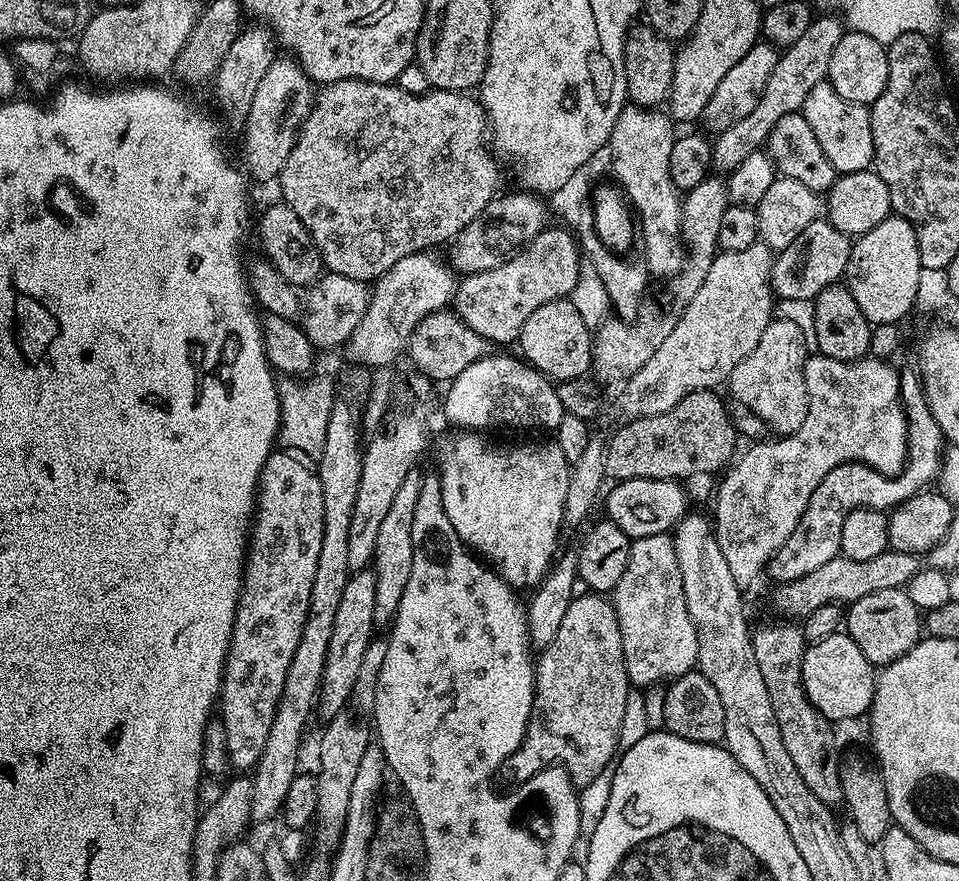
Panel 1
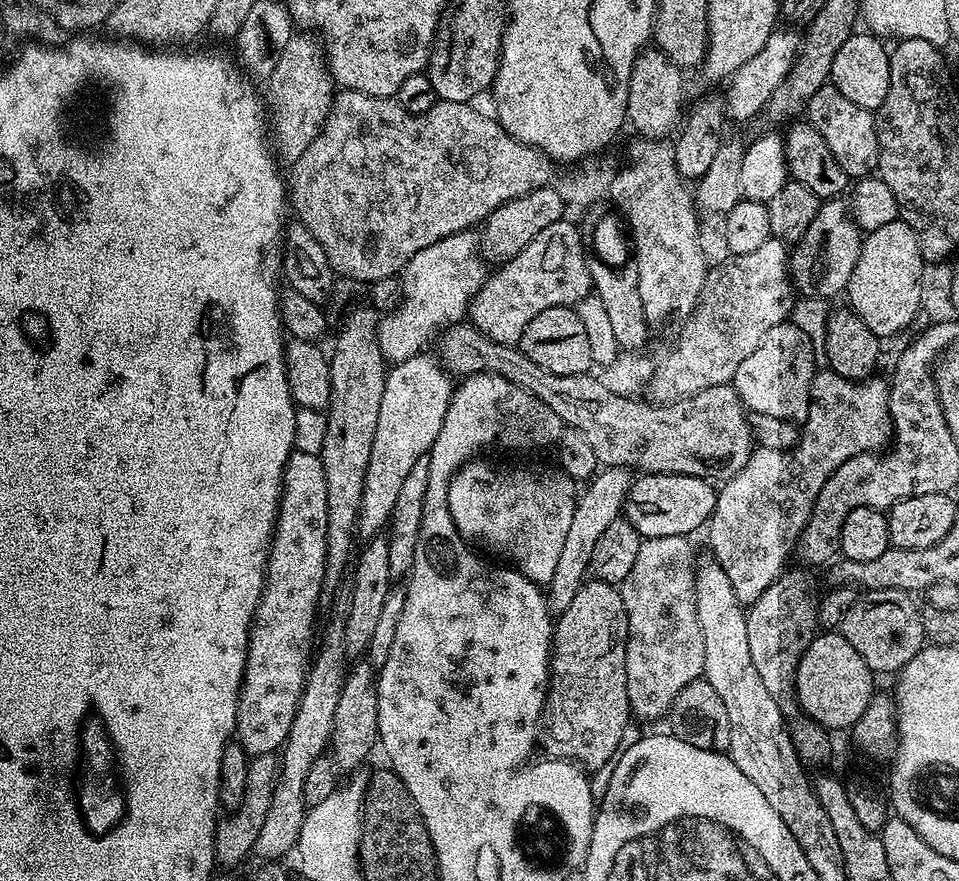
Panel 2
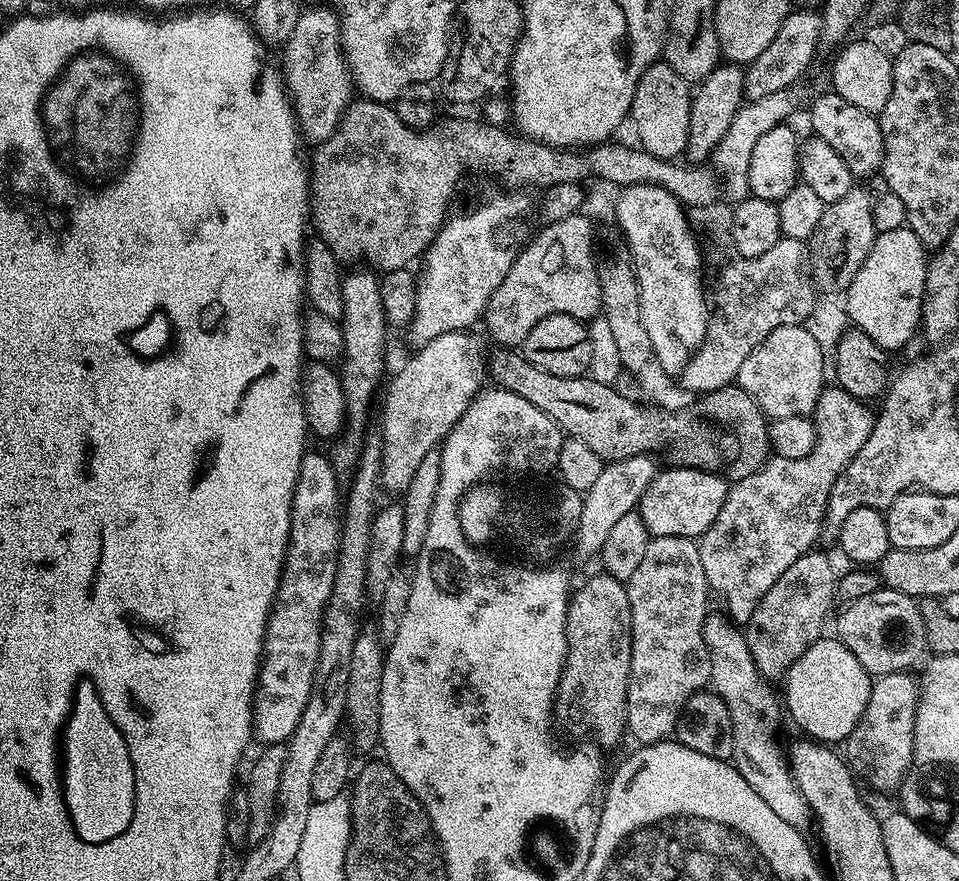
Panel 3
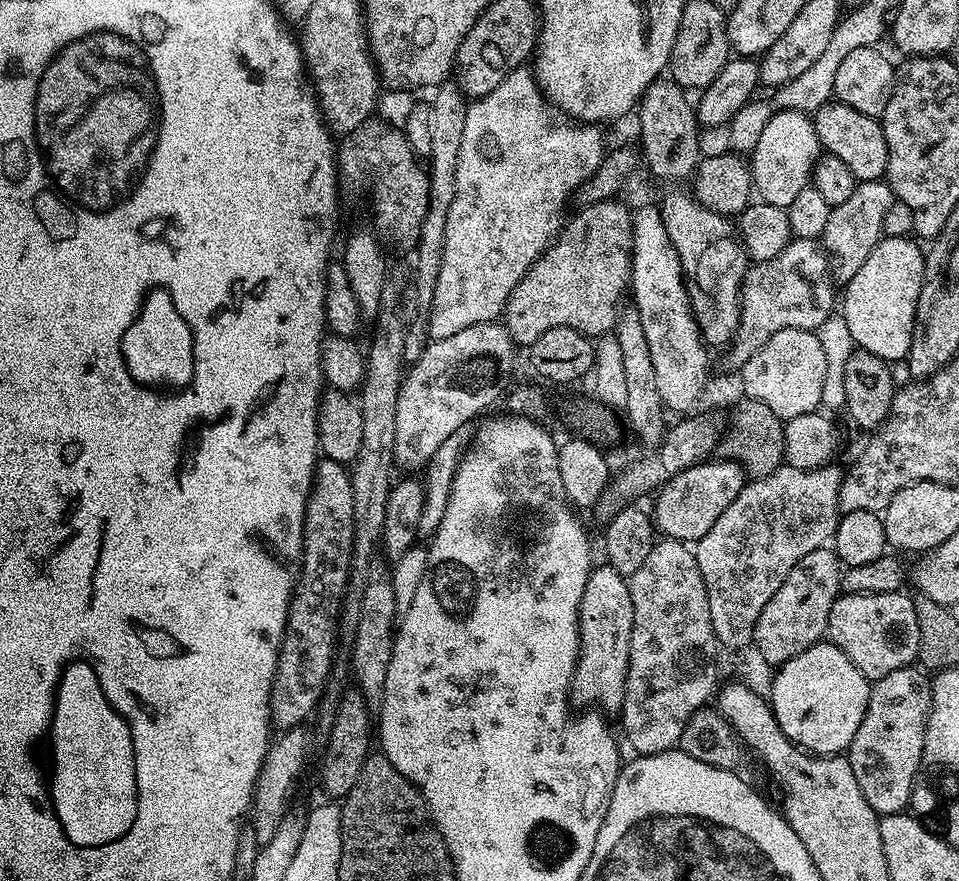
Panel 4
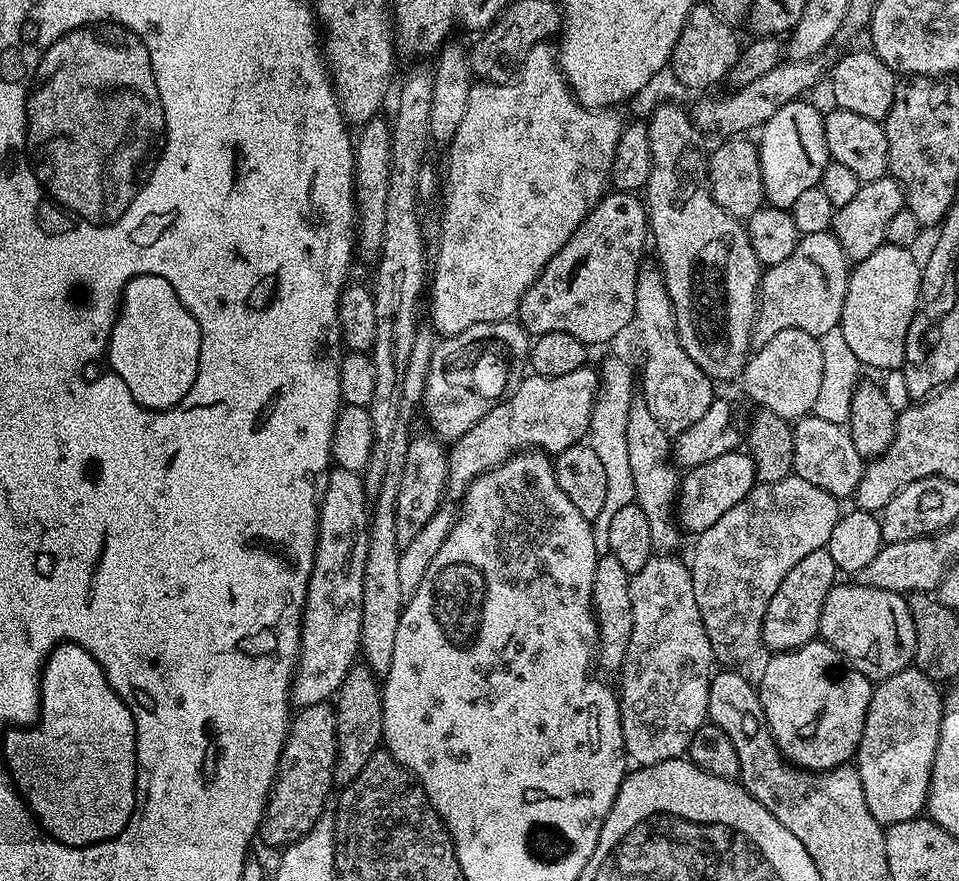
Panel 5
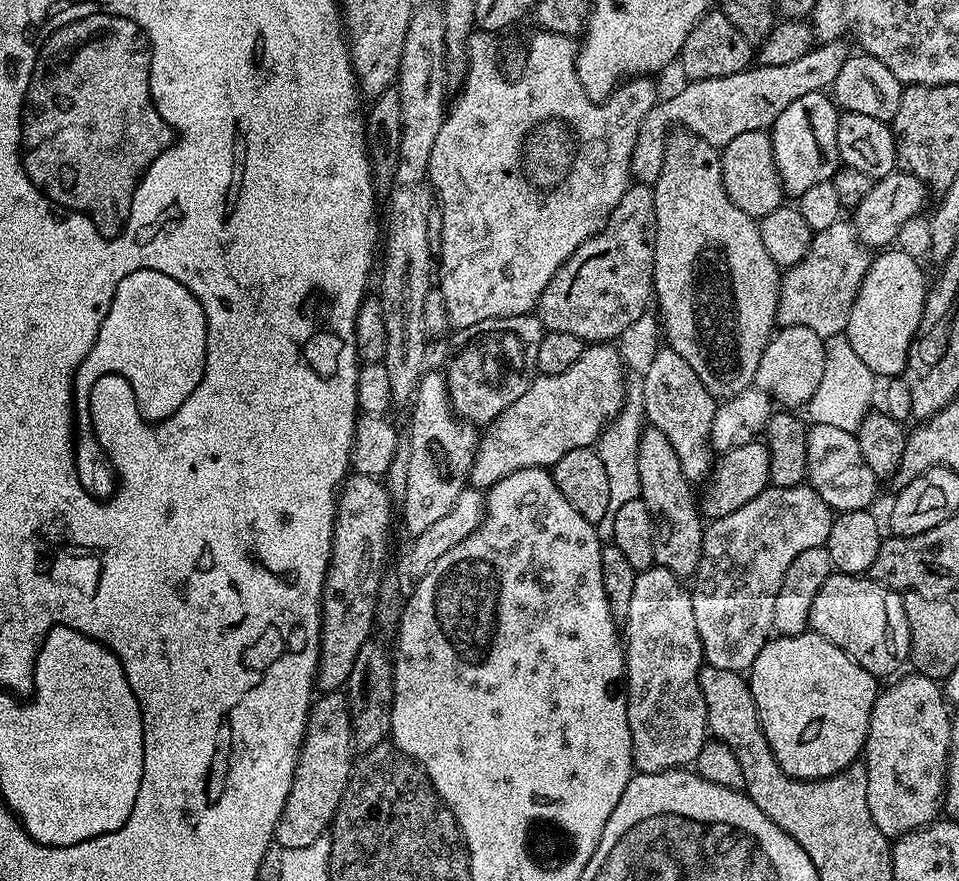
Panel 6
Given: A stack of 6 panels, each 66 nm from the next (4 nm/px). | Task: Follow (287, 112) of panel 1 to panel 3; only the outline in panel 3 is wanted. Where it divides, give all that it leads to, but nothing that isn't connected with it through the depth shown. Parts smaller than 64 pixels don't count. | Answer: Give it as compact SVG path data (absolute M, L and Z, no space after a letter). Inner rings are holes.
M305 7L300 13L294 34L282 45L284 64L282 75L289 96L300 121L300 131L305 141L313 140L319 146L330 139L340 125L340 119L353 103L354 81L344 58L344 44L340 41L340 17L335 8Z

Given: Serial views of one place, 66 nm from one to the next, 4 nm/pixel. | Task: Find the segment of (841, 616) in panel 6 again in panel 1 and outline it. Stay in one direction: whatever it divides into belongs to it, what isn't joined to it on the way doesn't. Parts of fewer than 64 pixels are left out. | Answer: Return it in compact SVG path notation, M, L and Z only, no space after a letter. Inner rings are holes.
M904 588L877 590L847 605L846 635L858 642L858 650L873 666L883 666L902 658L922 638L922 612Z

